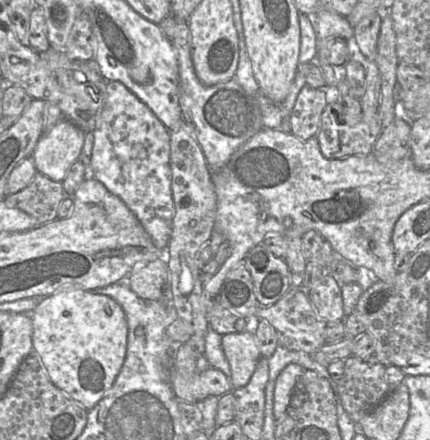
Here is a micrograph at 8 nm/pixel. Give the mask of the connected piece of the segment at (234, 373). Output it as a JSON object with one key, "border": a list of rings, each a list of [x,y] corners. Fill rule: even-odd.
{"border":[[[246,330],[225,334],[222,336],[222,348],[230,365],[232,387],[244,387],[250,381],[262,357],[254,333]]]}

